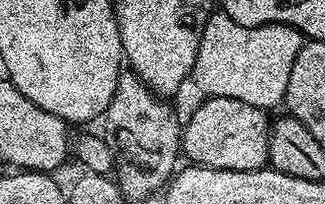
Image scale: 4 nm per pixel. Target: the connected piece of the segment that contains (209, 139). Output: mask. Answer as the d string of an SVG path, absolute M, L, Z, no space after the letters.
M207 97L181 127L181 151L192 164L213 169L260 171L268 166L272 120L261 107L233 101L233 97Z

